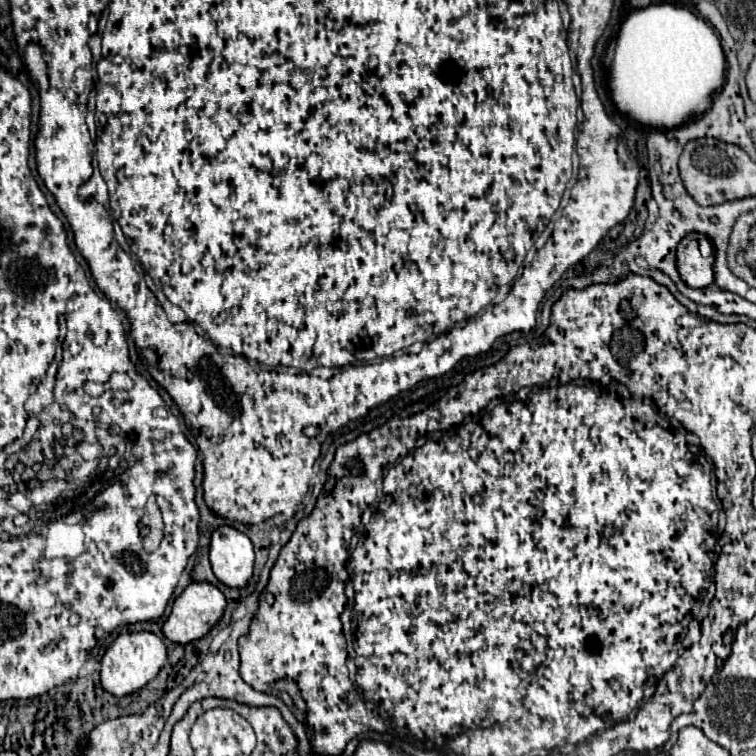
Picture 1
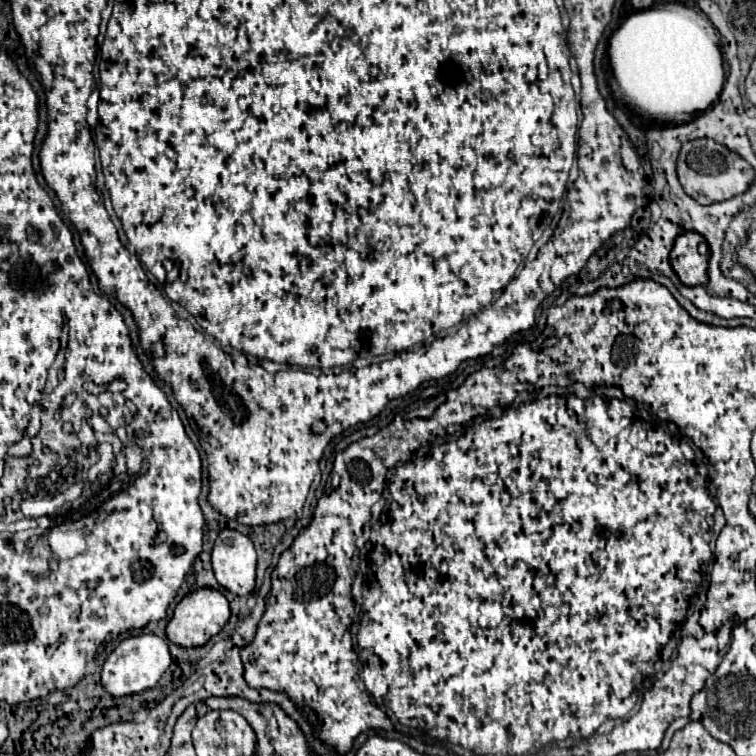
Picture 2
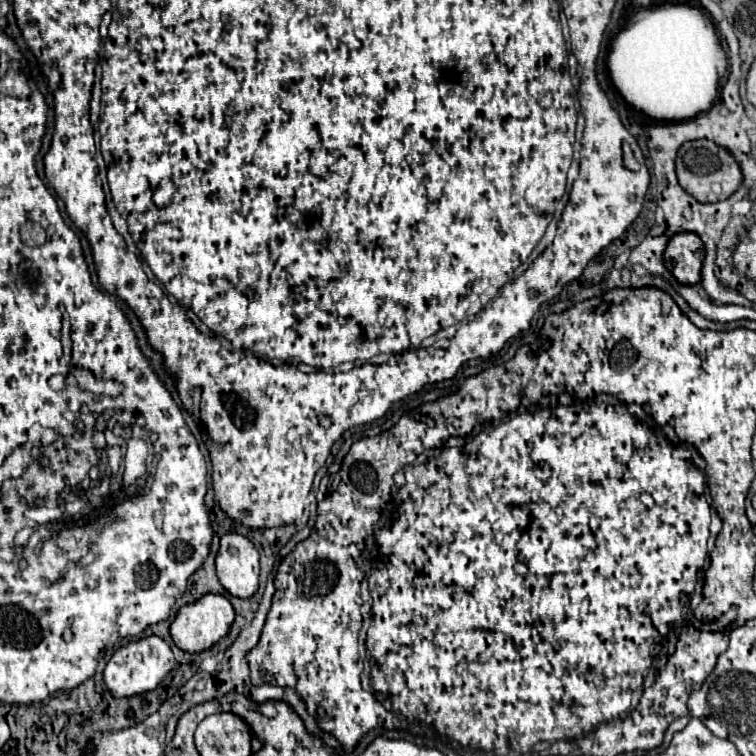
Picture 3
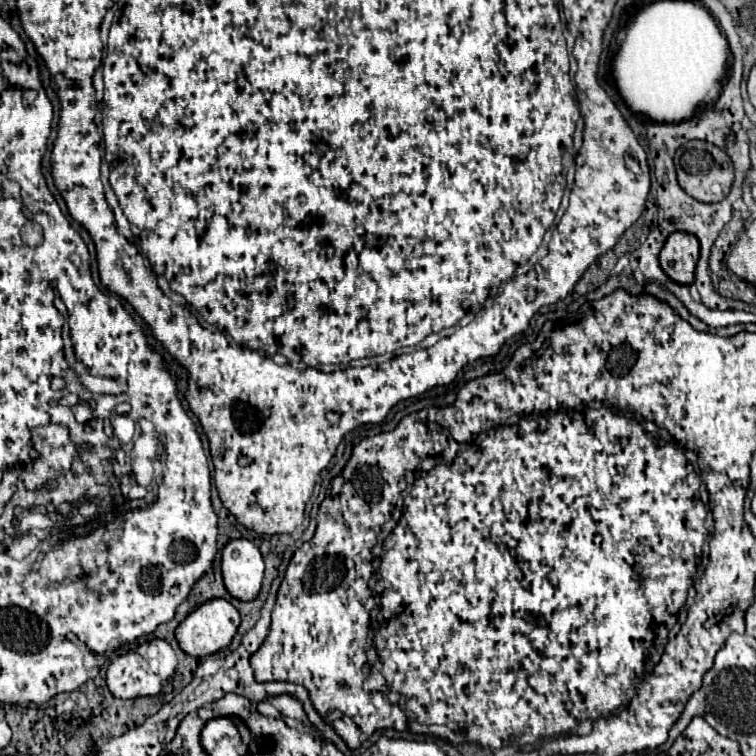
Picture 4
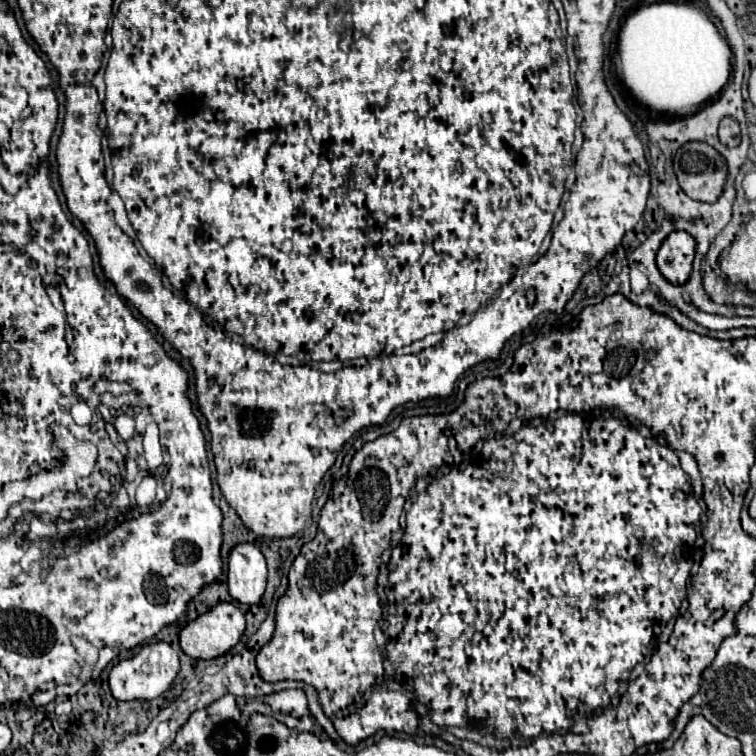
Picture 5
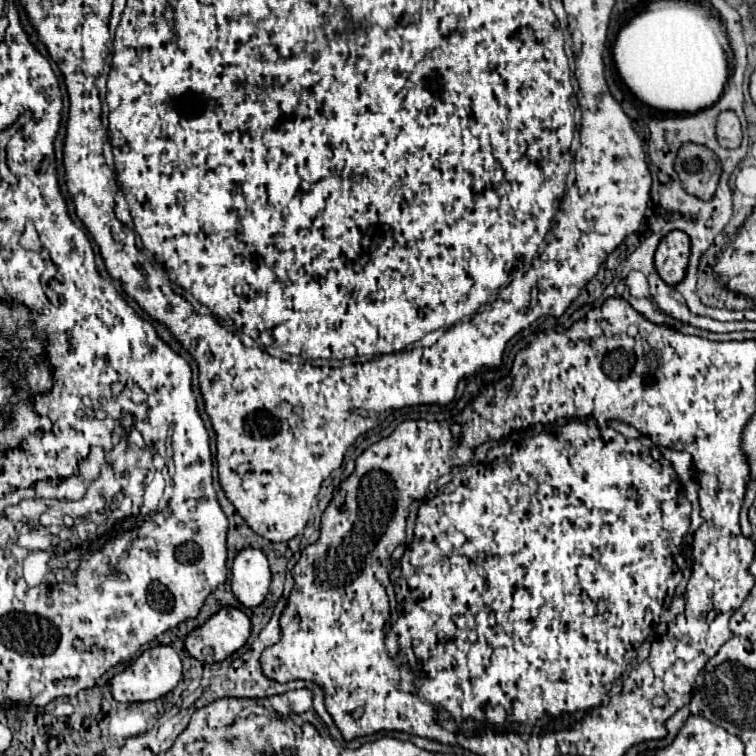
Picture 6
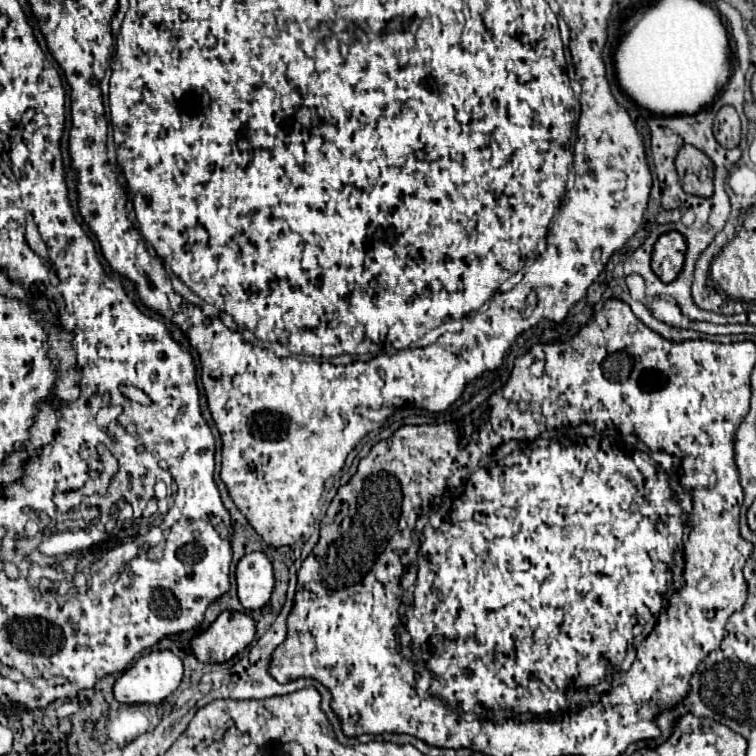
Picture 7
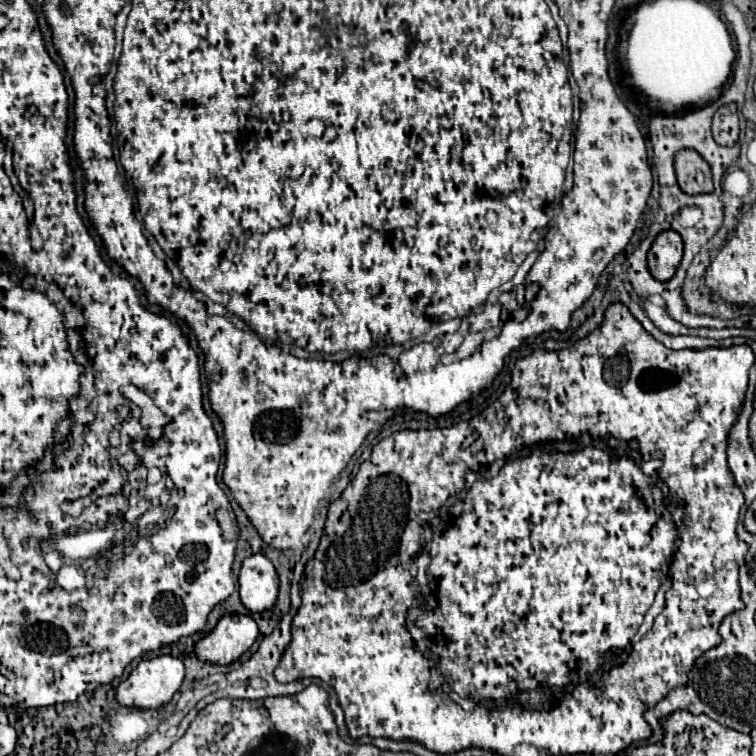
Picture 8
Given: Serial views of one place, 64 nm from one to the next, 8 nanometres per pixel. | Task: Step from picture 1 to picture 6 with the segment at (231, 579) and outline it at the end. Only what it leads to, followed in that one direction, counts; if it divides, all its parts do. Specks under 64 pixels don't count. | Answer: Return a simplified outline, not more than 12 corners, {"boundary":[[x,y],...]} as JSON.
{"boundary":[[262,550],[232,562],[232,594],[248,608],[266,598],[272,574]]}

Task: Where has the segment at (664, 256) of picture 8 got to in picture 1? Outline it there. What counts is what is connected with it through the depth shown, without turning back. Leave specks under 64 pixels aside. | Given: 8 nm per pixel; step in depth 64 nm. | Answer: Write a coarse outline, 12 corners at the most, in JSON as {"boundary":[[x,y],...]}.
{"boundary":[[688,234],[678,246],[678,270],[690,288],[714,282],[714,256],[704,258]]}

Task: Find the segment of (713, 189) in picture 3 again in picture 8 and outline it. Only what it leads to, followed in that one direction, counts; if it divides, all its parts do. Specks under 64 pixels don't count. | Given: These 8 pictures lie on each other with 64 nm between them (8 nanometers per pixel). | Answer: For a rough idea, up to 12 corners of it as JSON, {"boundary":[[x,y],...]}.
{"boundary":[[692,148],[674,158],[678,184],[686,194],[710,194],[712,172]]}

